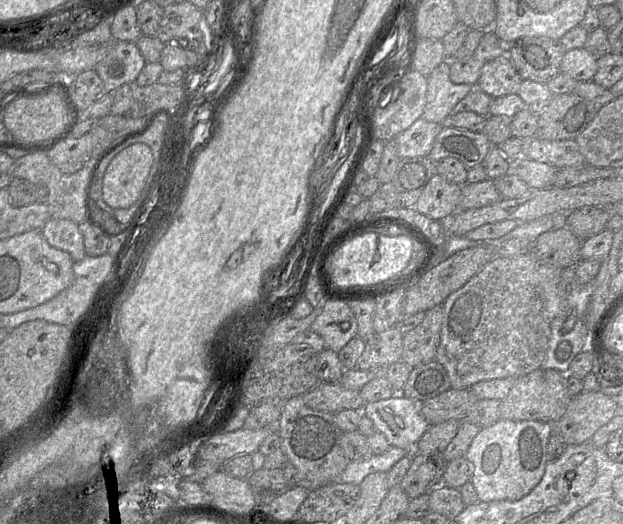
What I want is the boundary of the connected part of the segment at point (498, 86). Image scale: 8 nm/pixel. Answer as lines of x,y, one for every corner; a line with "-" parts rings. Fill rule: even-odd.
501,55
484,65
475,87
491,98
497,98
517,94
521,82
509,57

